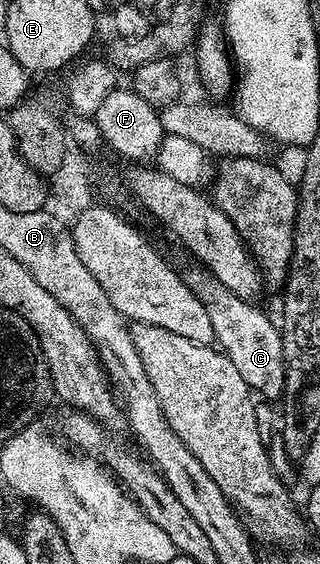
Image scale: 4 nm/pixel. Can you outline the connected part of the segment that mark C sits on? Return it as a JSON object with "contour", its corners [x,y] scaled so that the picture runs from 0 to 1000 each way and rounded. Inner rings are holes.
{"contour":[[[613,473],[581,486],[581,504],[647,551],[647,566],[659,566],[659,587],[669,606],[694,626],[734,644],[747,665],[759,665],[759,679],[772,679],[794,699],[819,697],[828,704],[875,706],[888,699],[888,622],[878,606],[878,585],[869,571],[838,562],[822,550],[788,535],[738,527],[684,495],[638,473]]]}

